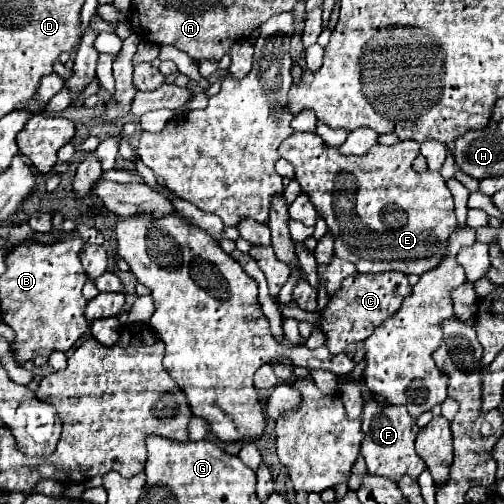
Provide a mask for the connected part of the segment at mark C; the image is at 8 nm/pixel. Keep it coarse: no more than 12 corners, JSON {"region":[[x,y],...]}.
{"region":[[403,273],[345,277],[321,313],[333,355],[395,315]]}

